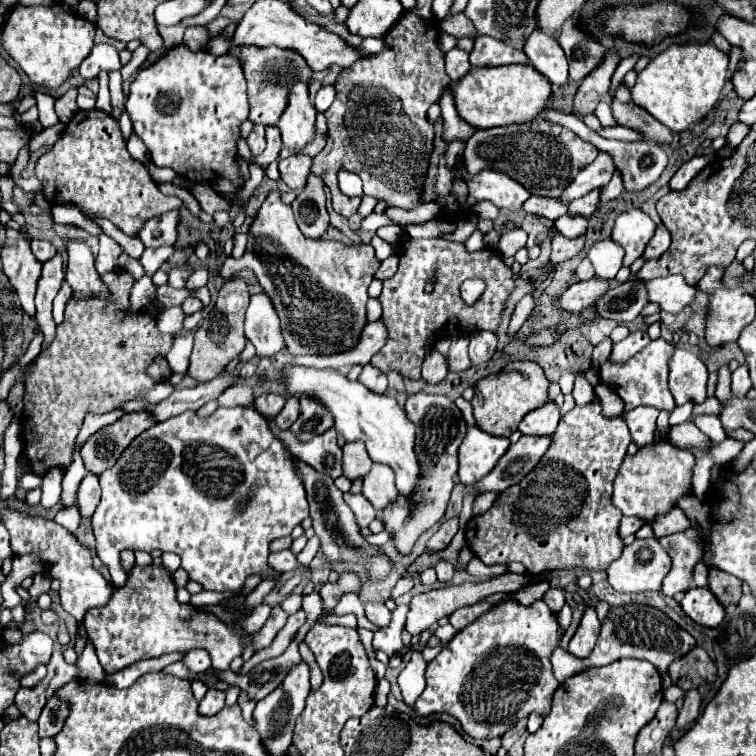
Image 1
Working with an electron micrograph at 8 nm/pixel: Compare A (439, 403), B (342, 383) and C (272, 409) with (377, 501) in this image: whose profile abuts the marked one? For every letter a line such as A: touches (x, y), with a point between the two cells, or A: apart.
A: touches (388, 505)
B: touches (394, 474)
C: apart

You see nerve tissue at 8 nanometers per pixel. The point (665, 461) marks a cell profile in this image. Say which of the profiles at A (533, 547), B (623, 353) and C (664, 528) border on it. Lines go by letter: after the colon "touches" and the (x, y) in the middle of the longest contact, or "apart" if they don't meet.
A: touches (613, 488)
B: apart
C: touches (664, 515)

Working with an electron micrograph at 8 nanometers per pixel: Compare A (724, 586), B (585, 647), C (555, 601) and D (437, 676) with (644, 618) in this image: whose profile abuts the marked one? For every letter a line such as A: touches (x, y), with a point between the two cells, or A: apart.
A: apart
B: touches (580, 657)
C: apart
D: touches (551, 666)

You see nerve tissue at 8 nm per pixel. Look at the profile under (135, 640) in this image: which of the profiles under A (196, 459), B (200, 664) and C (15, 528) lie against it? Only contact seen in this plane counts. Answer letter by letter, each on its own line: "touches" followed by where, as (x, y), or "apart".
A: touches (124, 583)
B: touches (204, 650)
C: touches (99, 606)

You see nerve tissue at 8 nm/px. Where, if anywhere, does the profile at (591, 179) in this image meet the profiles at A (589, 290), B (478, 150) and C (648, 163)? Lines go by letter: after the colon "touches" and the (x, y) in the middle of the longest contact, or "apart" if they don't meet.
A: apart
B: touches (577, 174)
C: touches (610, 156)

